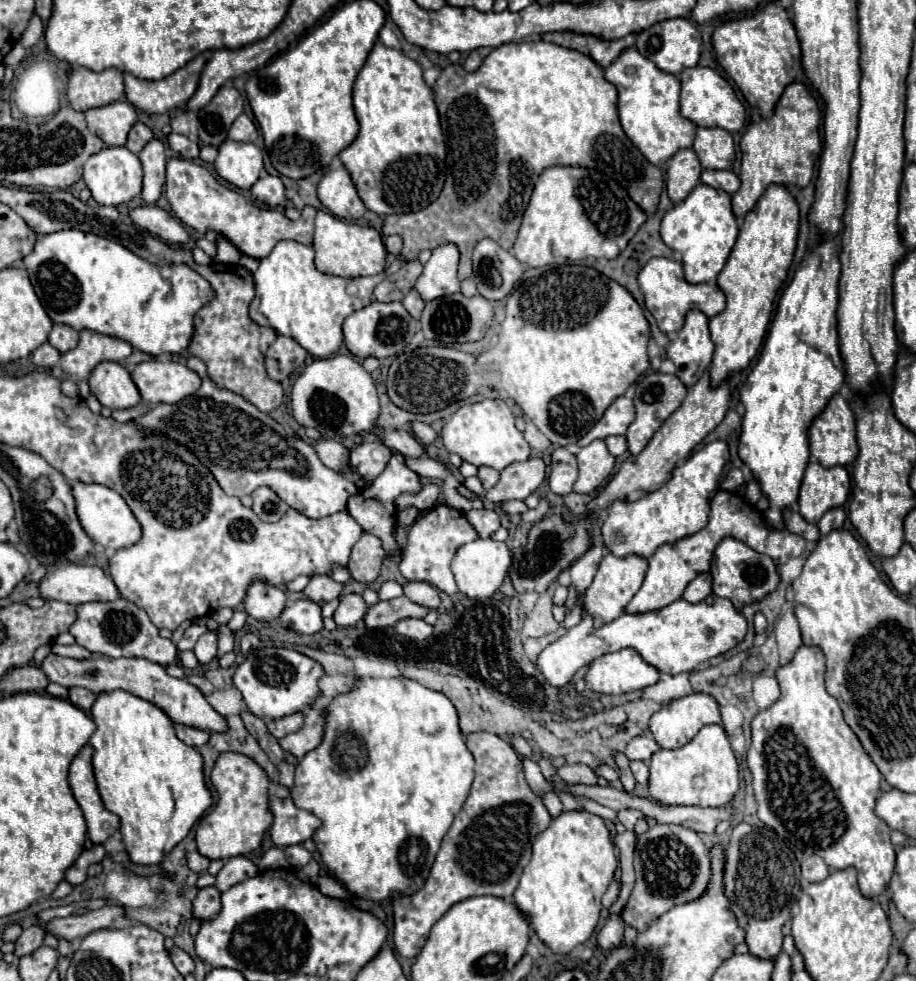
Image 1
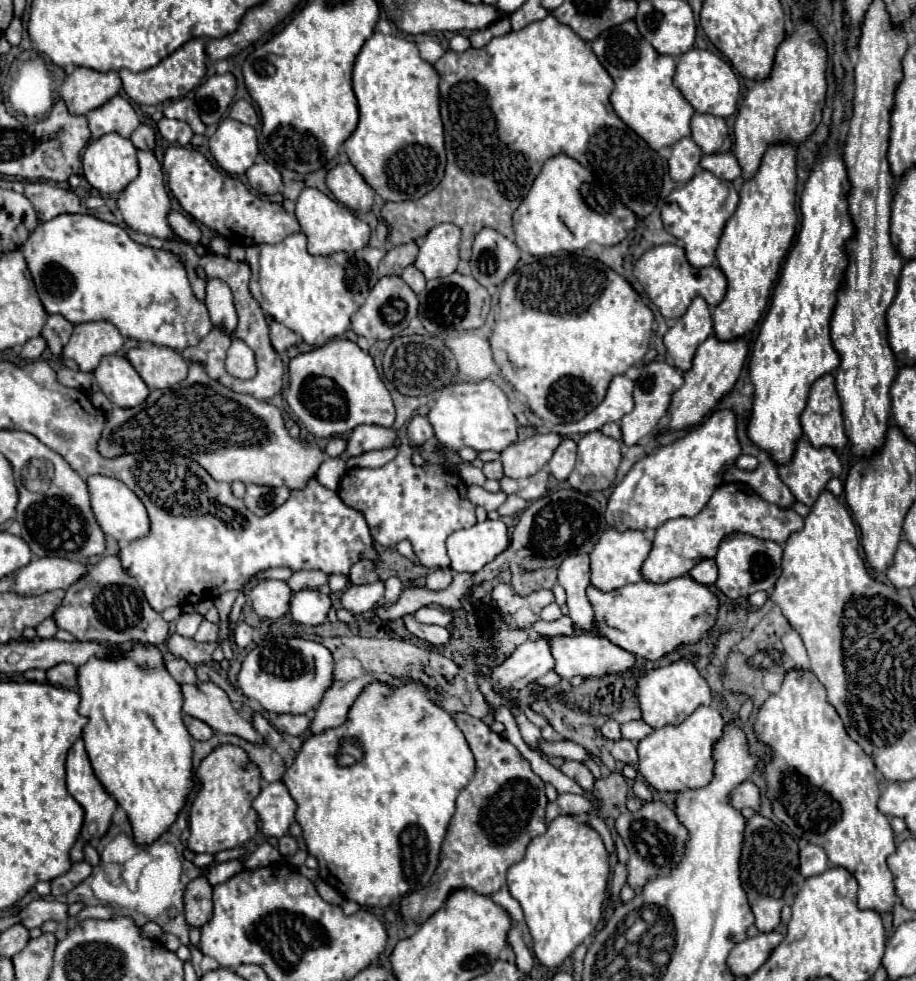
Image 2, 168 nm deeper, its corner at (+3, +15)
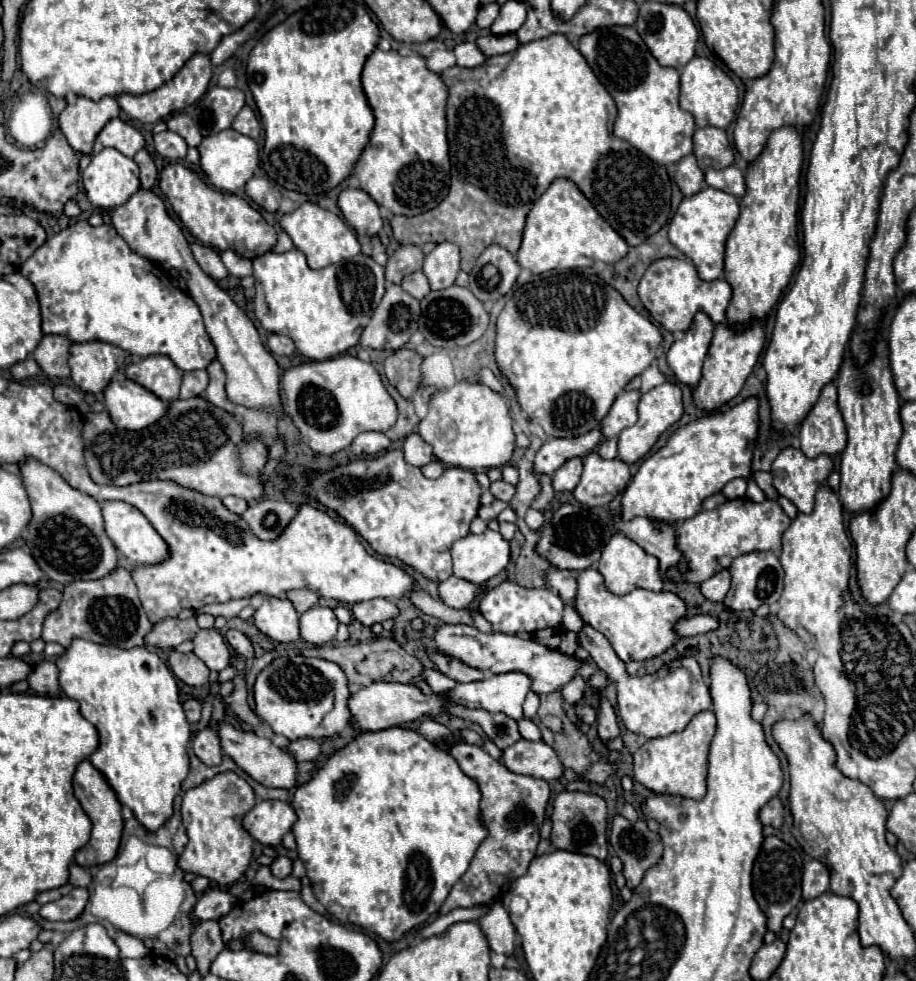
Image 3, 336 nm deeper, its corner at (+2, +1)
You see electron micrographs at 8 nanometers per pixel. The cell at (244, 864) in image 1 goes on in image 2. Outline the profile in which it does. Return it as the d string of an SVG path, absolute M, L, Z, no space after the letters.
M226 861L226 863L218 863L218 865L210 867L206 871L206 879L212 887L216 887L220 883L226 883L230 877L234 877L242 871L244 871L244 865L240 861Z

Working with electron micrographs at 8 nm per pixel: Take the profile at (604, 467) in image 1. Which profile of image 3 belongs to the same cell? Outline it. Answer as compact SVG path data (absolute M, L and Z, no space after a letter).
M591 451L583 459L583 475L573 495L581 505L607 507L619 493L625 491L631 479L629 467L621 459L601 459Z

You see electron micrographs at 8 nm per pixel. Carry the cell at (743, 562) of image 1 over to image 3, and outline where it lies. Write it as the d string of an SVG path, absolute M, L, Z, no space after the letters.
M753 551L741 555L733 559L729 573L731 573L731 589L723 603L733 611L755 611L763 603L773 605L779 601L783 593L783 567L773 551L763 551L763 553Z

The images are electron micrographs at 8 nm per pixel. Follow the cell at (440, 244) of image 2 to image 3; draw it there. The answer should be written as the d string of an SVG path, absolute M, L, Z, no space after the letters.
M439 243L423 261L423 273L433 291L451 287L459 273L459 247L455 243Z

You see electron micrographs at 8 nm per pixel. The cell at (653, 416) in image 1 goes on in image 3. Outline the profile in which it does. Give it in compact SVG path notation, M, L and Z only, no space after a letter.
M663 383L659 387L653 387L651 391L643 393L639 399L639 421L633 427L627 427L619 435L619 459L625 463L635 463L641 457L645 457L651 447L657 443L659 435L677 423L683 415L683 403L681 403L681 389L675 383Z

